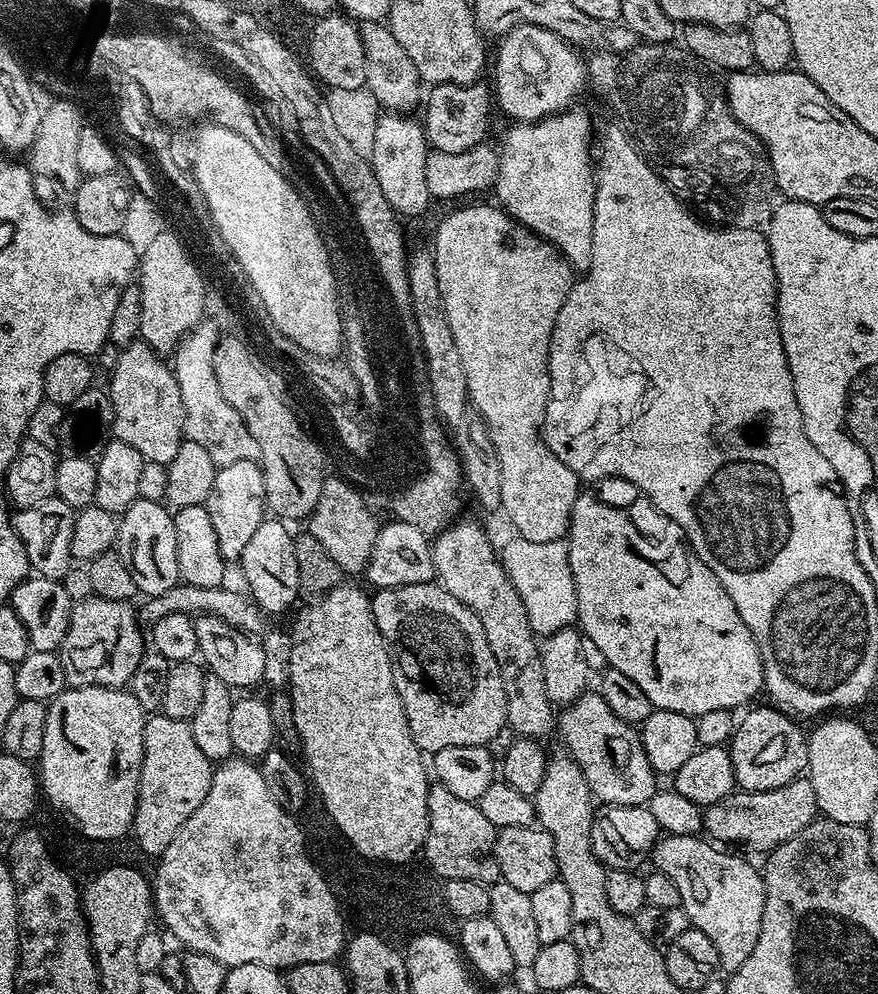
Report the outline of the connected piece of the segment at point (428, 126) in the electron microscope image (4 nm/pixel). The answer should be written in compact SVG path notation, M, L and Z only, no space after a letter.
M484 82L474 84L437 84L427 93L423 105L422 123L429 145L446 154L462 154L479 144L485 143L488 132L488 119L494 112L494 96Z

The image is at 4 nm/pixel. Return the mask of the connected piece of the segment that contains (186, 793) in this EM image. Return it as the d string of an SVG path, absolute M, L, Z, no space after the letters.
M152 714L144 722L144 757L140 767L140 796L132 819L131 835L149 858L159 858L170 846L174 834L202 806L202 798L210 794L213 761L202 754L194 743L191 723Z

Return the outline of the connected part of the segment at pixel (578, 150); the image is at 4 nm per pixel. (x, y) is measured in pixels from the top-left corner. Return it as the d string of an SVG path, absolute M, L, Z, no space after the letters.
M579 106L545 120L511 125L504 148L499 149L500 174L494 193L499 207L531 232L555 244L577 273L587 272L594 238L594 136L592 120Z

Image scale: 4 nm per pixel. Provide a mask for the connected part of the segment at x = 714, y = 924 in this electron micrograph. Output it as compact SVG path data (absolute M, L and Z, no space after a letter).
M696 834L661 835L652 850L651 859L654 864L656 860L658 871L678 886L680 907L686 910L689 925L702 930L702 934L714 942L721 969L731 974L746 962L746 958L750 958L758 943L764 909L764 877L757 865L755 868L750 861L731 856L728 853L731 851L700 838Z

